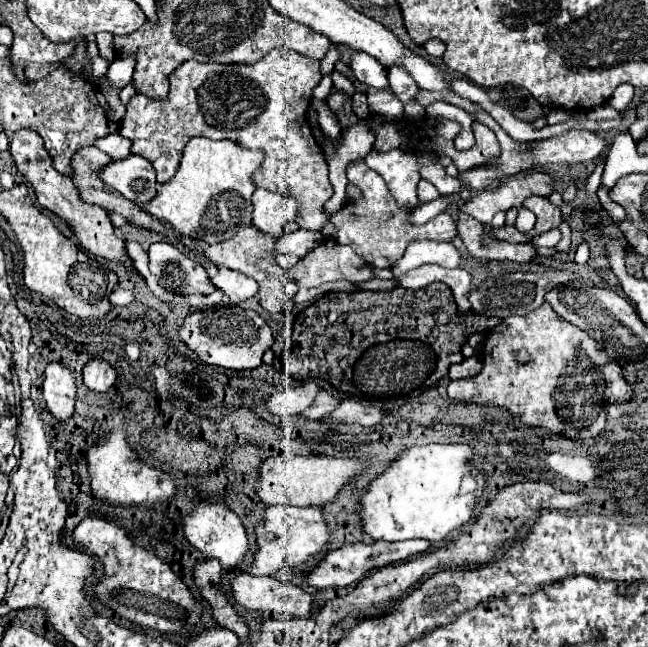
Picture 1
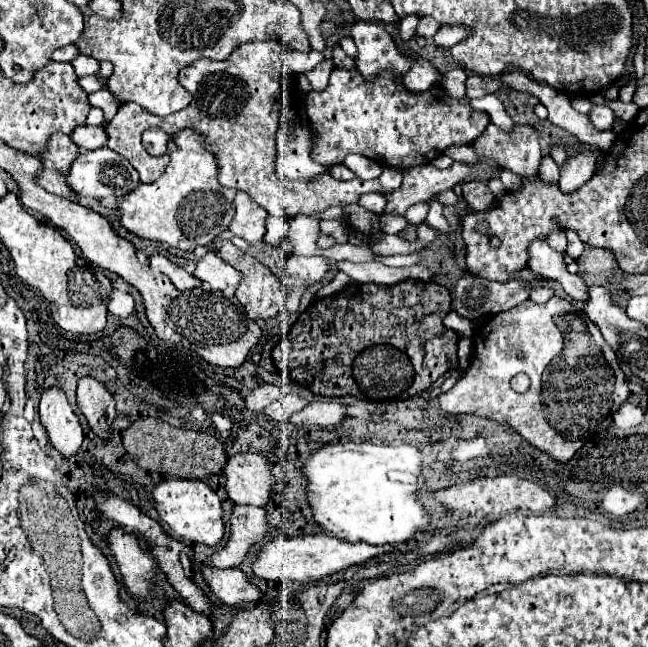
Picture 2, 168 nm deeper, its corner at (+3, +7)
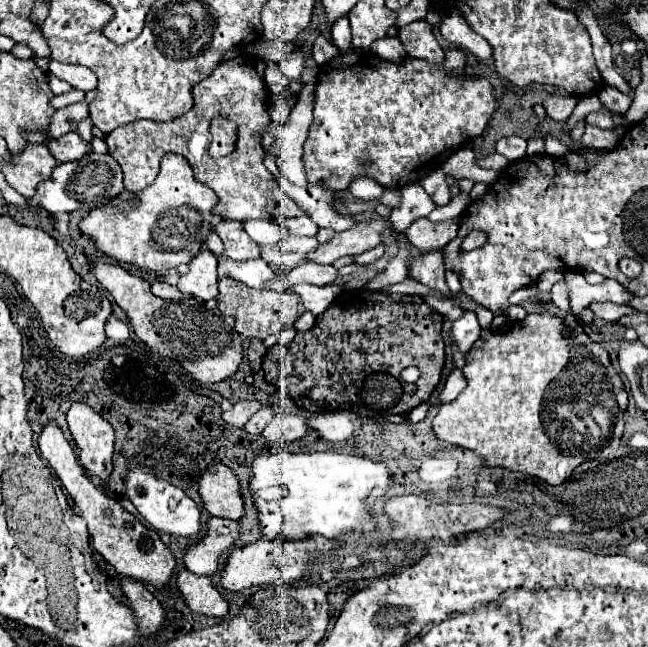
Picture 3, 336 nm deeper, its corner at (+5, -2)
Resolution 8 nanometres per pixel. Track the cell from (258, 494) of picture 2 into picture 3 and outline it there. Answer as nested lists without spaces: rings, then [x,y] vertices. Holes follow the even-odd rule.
[[[217,463],[207,465],[199,473],[199,497],[203,507],[213,517],[239,521],[245,513],[243,499],[239,493],[239,479],[231,473],[229,467]]]

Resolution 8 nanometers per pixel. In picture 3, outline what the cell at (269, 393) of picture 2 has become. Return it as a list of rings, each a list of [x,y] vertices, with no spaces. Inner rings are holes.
[[[237,401],[229,411],[223,411],[221,413],[221,419],[227,423],[227,425],[233,425],[233,427],[243,427],[249,417],[261,407],[259,401]]]

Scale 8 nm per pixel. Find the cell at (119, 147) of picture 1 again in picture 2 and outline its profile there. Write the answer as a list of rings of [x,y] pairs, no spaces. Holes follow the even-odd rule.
[[[81,126],[71,134],[71,138],[75,140],[75,144],[79,144],[81,152],[97,150],[107,144],[107,132],[103,126]]]

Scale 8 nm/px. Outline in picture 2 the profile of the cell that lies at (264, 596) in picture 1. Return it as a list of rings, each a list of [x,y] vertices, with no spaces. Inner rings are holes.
[[[201,568],[211,592],[221,598],[225,604],[257,602],[263,598],[263,590],[249,582],[249,576],[239,568]]]

